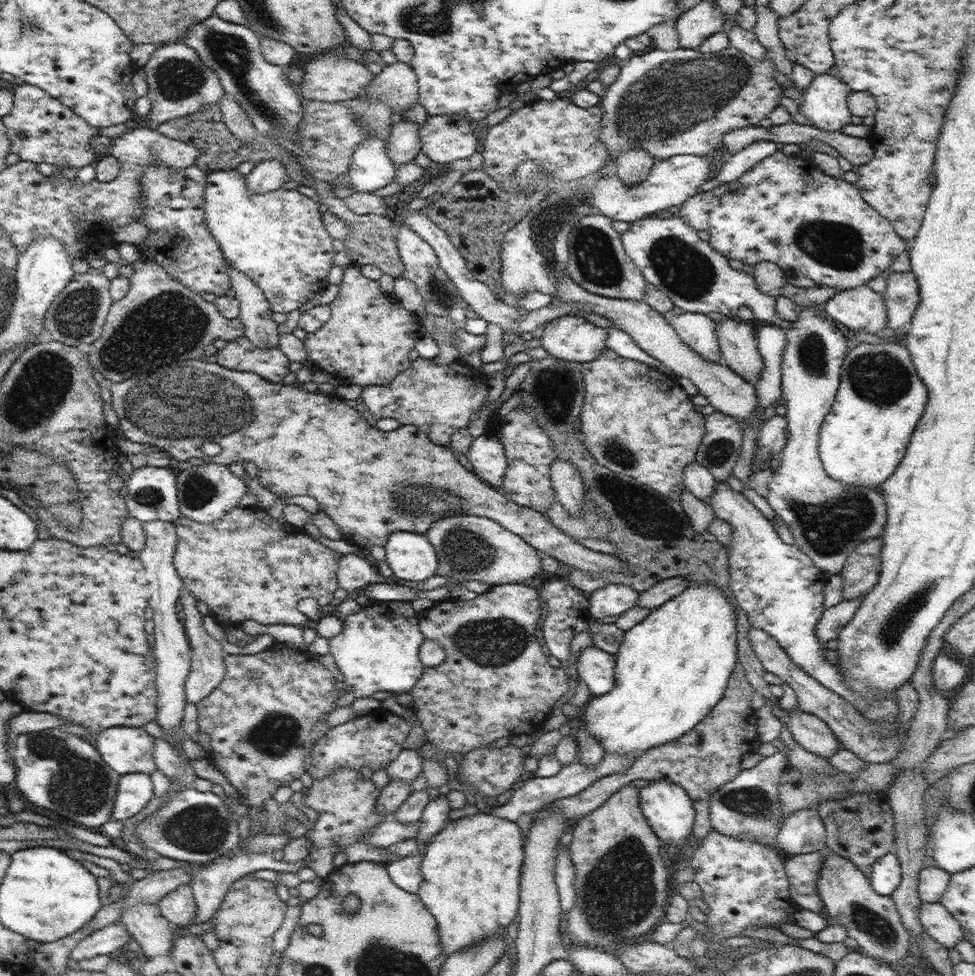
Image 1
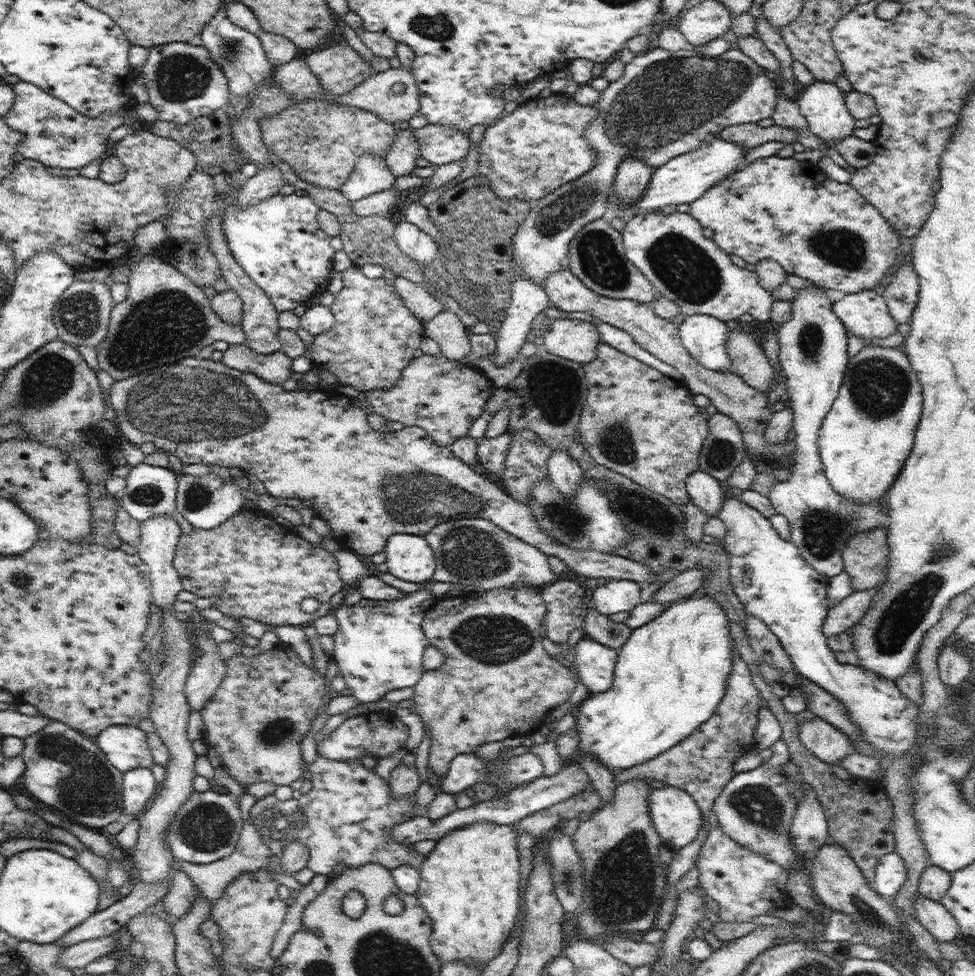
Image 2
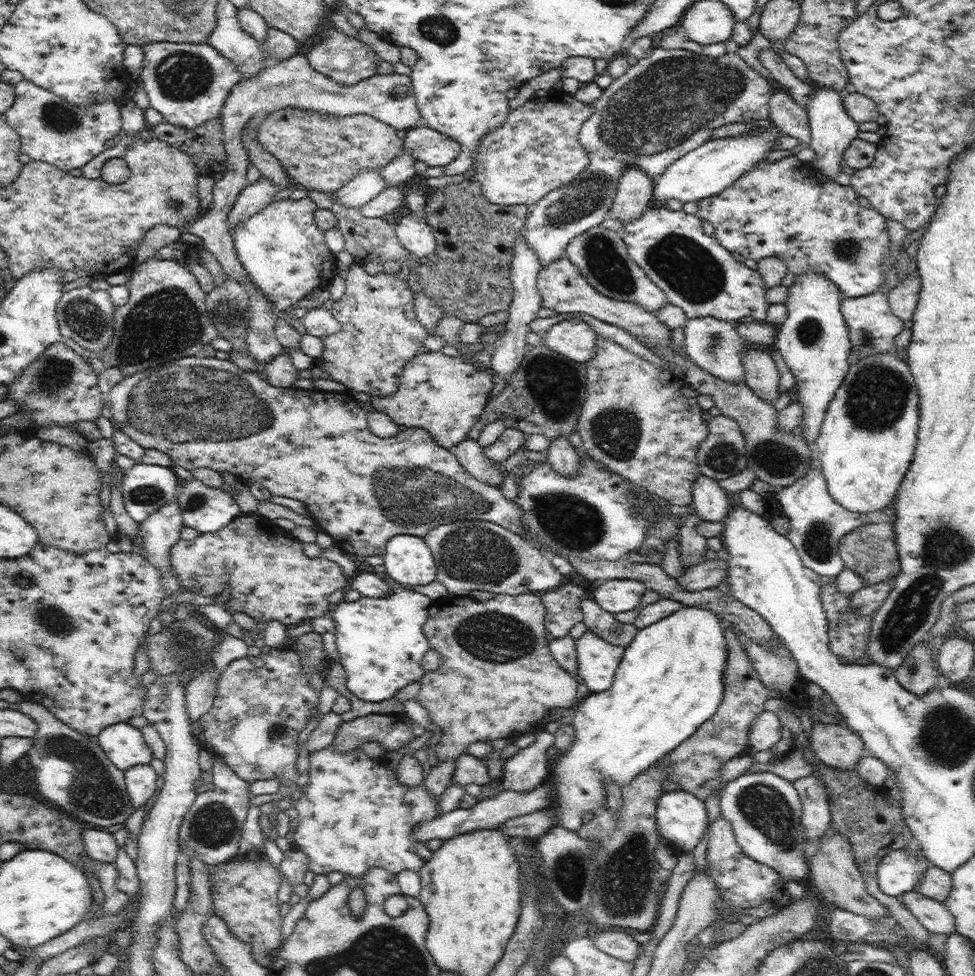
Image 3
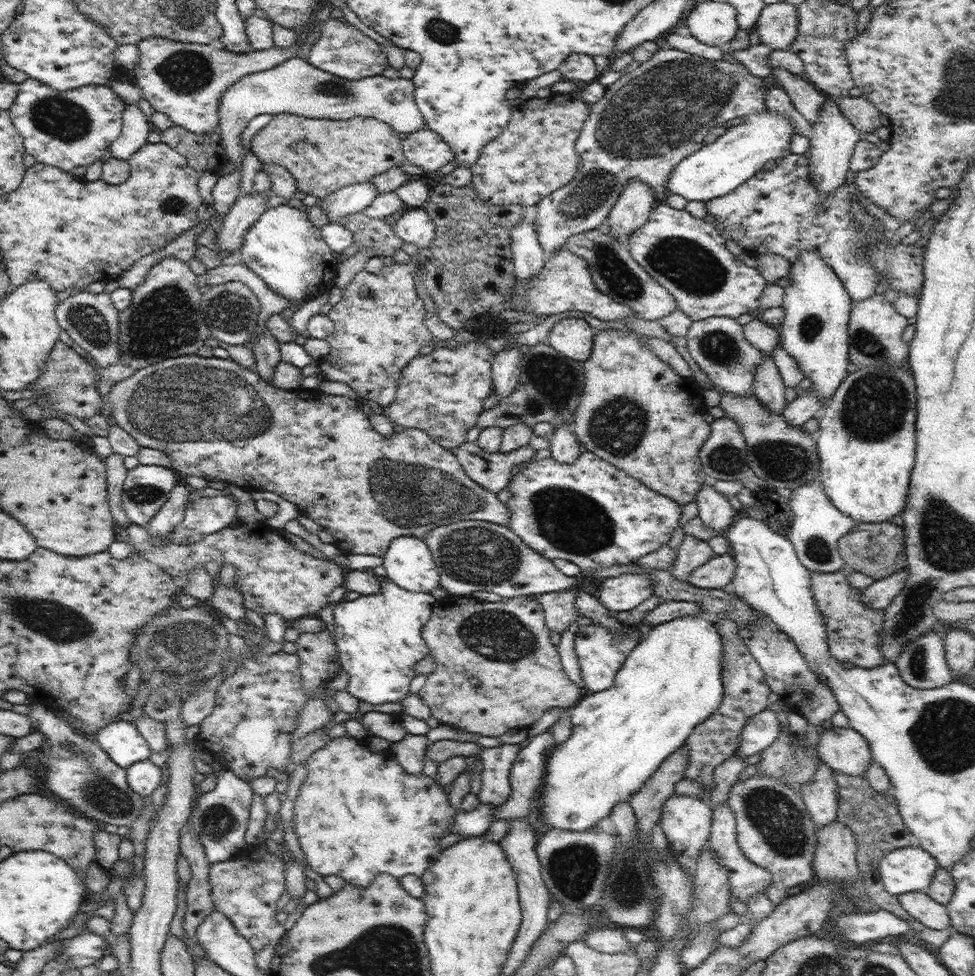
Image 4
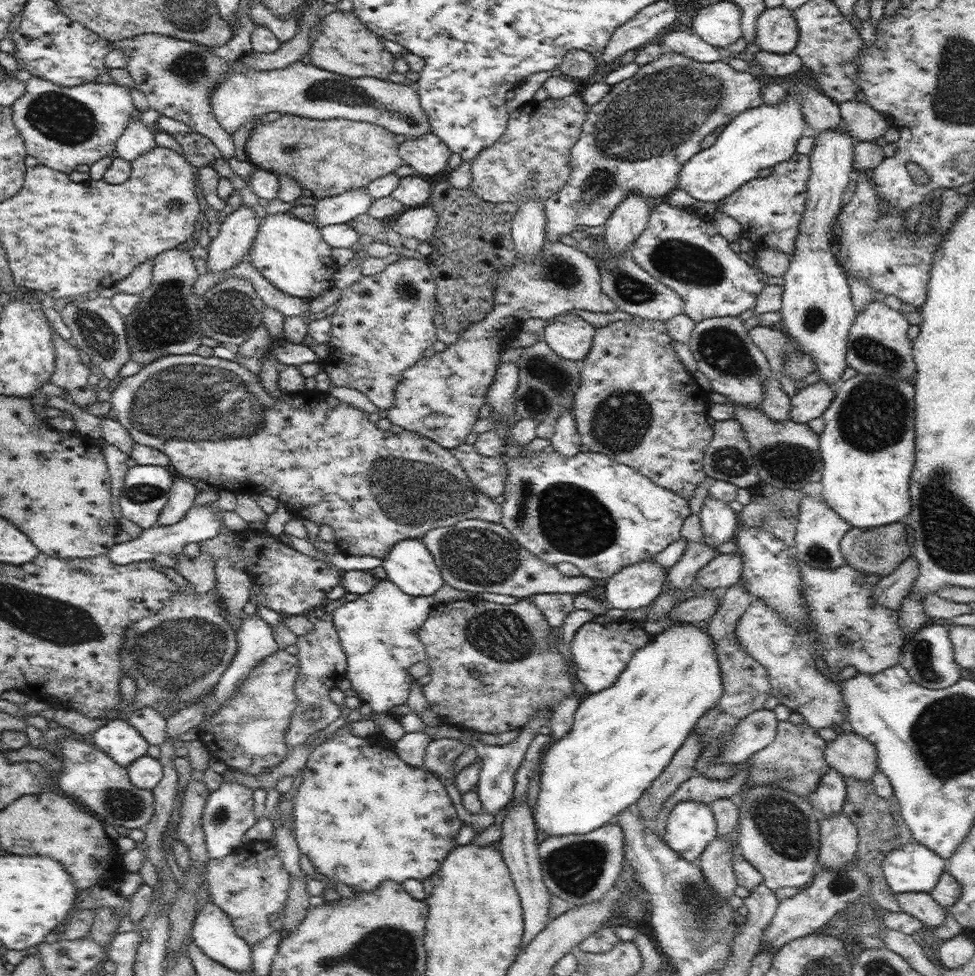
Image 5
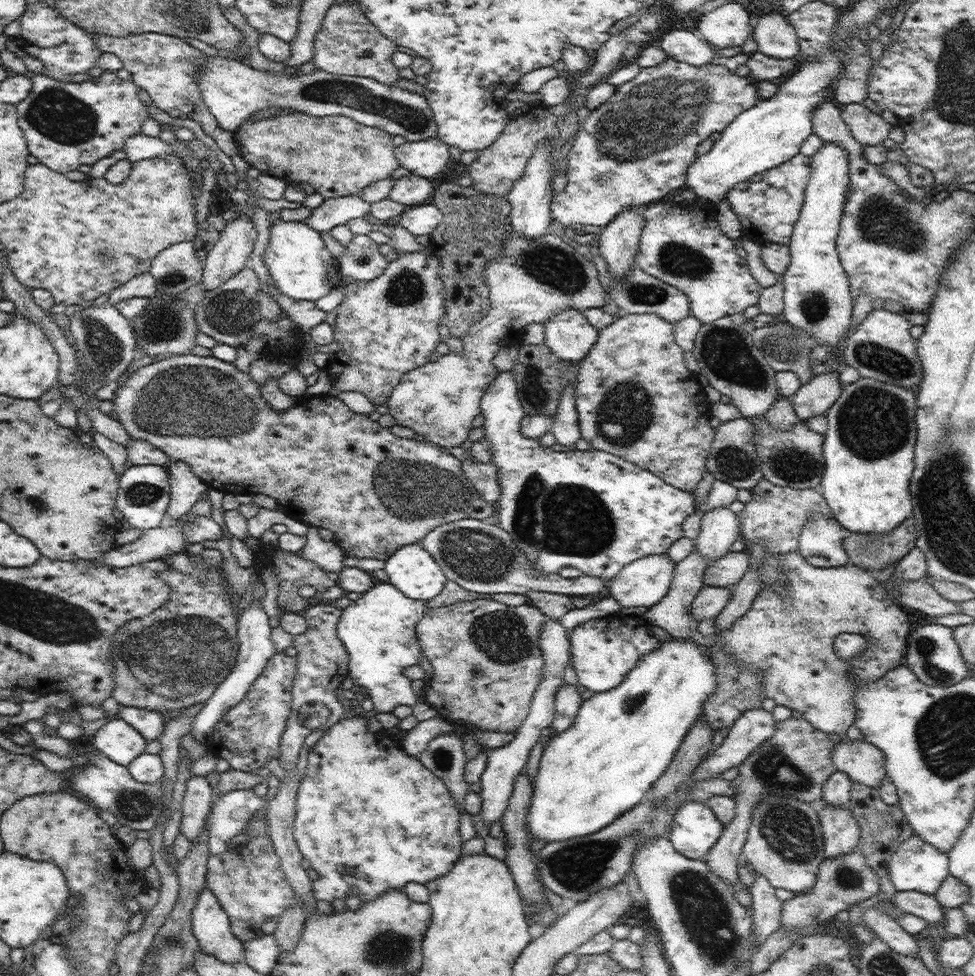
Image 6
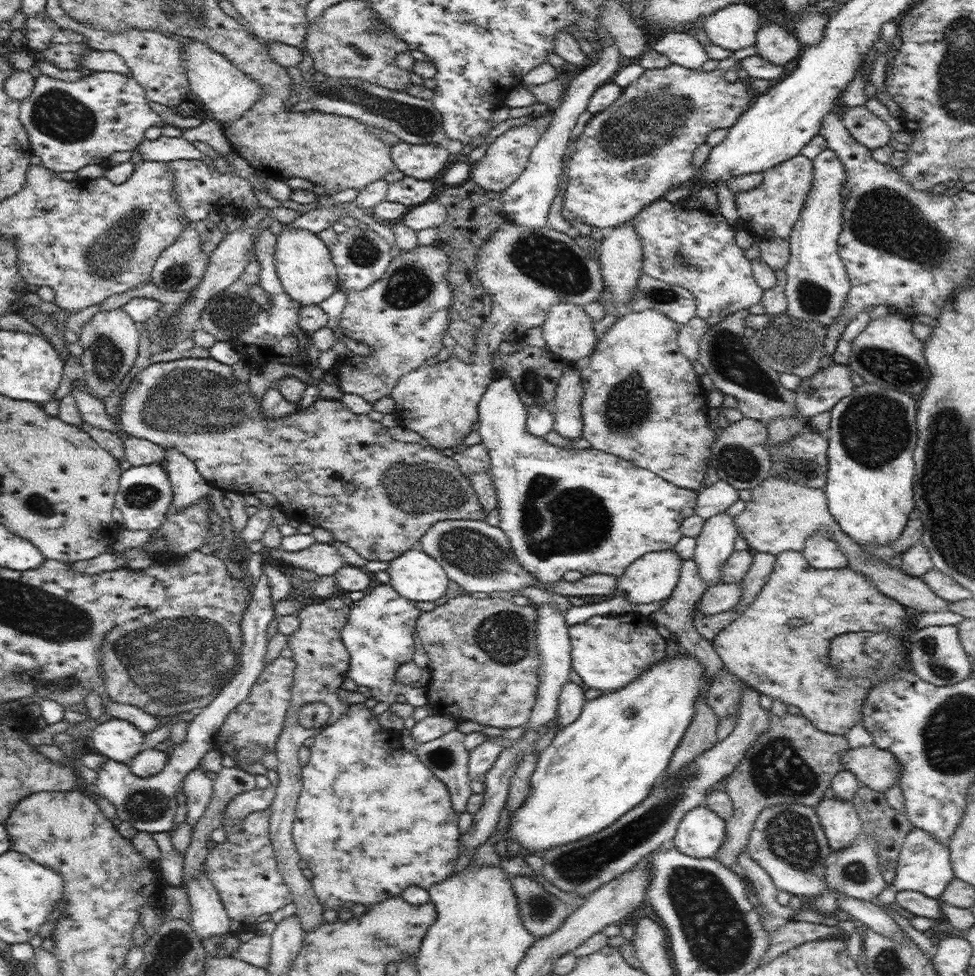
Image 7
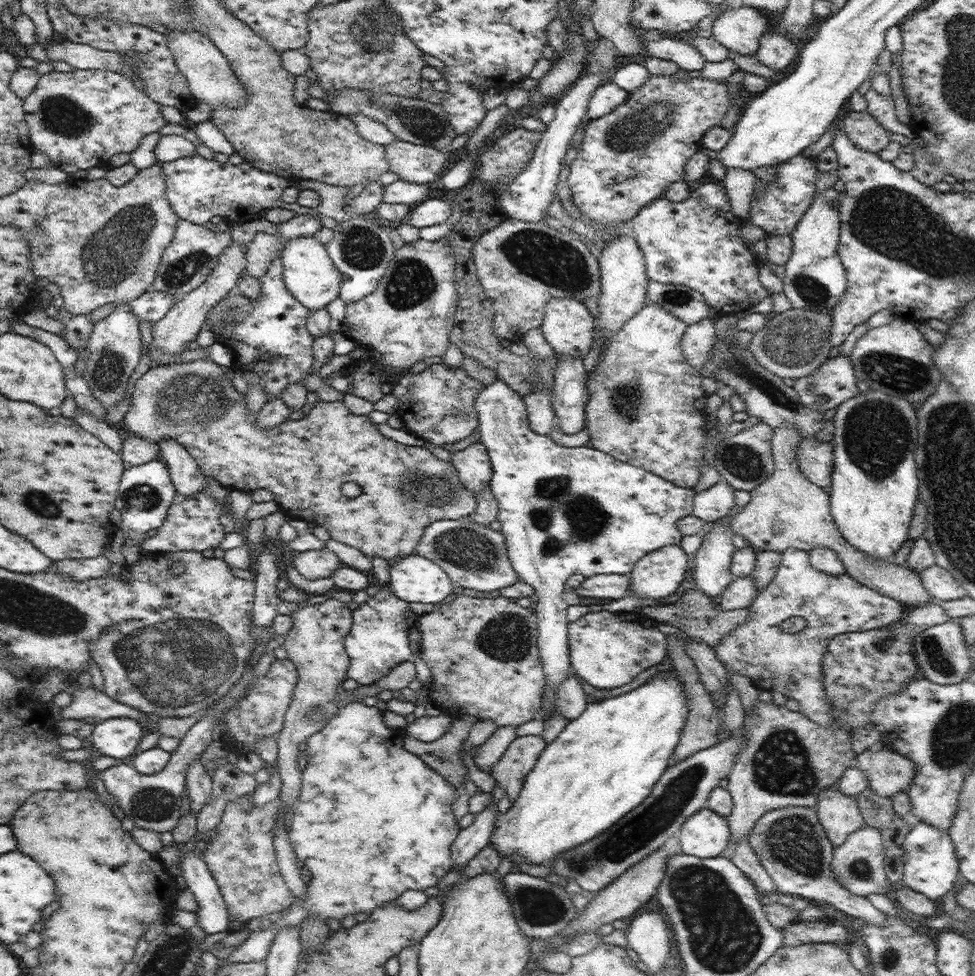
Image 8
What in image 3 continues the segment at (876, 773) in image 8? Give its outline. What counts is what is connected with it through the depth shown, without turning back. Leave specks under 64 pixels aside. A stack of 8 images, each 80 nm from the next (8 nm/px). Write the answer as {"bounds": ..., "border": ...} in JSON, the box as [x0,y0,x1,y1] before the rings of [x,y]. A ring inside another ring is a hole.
{"bounds":[810,721,867,770],"border":[[[814,721],[810,747],[824,764],[855,770],[867,753],[861,736],[842,724]]]}

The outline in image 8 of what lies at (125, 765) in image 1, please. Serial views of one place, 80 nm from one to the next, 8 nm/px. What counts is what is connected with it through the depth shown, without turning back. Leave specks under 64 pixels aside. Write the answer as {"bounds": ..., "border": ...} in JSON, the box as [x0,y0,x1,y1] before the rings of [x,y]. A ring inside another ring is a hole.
{"bounds":[91,718,146,760],"border":[[[109,718],[95,725],[91,737],[100,754],[120,760],[128,759],[146,732],[137,720]]]}

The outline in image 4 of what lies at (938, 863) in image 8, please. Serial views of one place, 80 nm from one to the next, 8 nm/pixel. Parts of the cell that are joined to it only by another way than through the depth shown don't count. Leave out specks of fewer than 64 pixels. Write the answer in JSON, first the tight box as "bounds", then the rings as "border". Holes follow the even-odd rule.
{"bounds":[879,846,939,896],"border":[[[916,846],[897,848],[886,854],[879,871],[884,888],[898,896],[914,891],[927,893],[939,867],[929,852]]]}

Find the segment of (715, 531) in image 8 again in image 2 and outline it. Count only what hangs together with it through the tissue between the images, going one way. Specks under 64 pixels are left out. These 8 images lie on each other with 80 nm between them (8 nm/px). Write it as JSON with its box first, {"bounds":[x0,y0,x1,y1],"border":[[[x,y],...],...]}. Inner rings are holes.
{"bounds":[686,470,725,517],"border":[[[695,470],[686,478],[686,490],[691,501],[710,517],[716,517],[725,501],[720,481],[703,470]]]}

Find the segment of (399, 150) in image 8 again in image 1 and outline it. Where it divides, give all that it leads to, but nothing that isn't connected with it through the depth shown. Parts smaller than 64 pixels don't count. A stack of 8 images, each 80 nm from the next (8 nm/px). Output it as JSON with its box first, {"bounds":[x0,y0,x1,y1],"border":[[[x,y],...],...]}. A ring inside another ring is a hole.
{"bounds":[420,113,477,164],"border":[[[460,113],[456,115],[430,115],[424,124],[420,125],[421,151],[432,162],[436,164],[446,164],[460,160],[460,158],[471,157],[477,149],[476,133],[470,127],[472,120]]]}

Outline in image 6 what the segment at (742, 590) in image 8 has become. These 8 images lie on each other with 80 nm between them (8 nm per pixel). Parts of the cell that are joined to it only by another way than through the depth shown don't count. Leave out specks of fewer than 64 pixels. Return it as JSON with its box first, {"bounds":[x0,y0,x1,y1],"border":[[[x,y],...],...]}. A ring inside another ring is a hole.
{"bounds":[690,585,732,622],"border":[[[706,585],[692,601],[690,614],[698,622],[718,617],[730,603],[730,597],[732,597],[730,588]]]}

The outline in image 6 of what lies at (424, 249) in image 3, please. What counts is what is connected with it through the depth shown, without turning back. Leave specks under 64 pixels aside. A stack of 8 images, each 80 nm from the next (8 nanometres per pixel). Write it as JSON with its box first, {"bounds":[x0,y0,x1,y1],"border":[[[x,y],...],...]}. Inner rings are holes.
{"bounds":[398,201,445,236],"border":[[[427,201],[423,205],[408,208],[398,225],[407,228],[414,236],[430,235],[444,219],[445,213],[440,212],[431,201]]]}

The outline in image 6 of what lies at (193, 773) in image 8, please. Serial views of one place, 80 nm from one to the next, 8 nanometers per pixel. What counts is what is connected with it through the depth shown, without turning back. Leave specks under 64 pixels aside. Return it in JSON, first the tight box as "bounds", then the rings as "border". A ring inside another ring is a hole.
{"bounds":[178,775,216,845],"border":[[[190,775],[186,783],[185,797],[178,807],[183,811],[180,834],[186,836],[186,840],[192,845],[200,838],[215,795],[216,790],[212,789],[204,775]]]}

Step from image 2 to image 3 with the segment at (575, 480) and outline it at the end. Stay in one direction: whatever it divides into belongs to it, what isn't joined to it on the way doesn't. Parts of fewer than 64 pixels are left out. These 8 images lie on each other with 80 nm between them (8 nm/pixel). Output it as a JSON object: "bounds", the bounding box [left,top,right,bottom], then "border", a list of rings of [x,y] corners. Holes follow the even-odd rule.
{"bounds":[546,437,581,477],"border":[[[558,437],[548,447],[548,455],[546,460],[565,477],[573,477],[578,470],[581,461],[581,452],[575,445],[573,437]]]}

